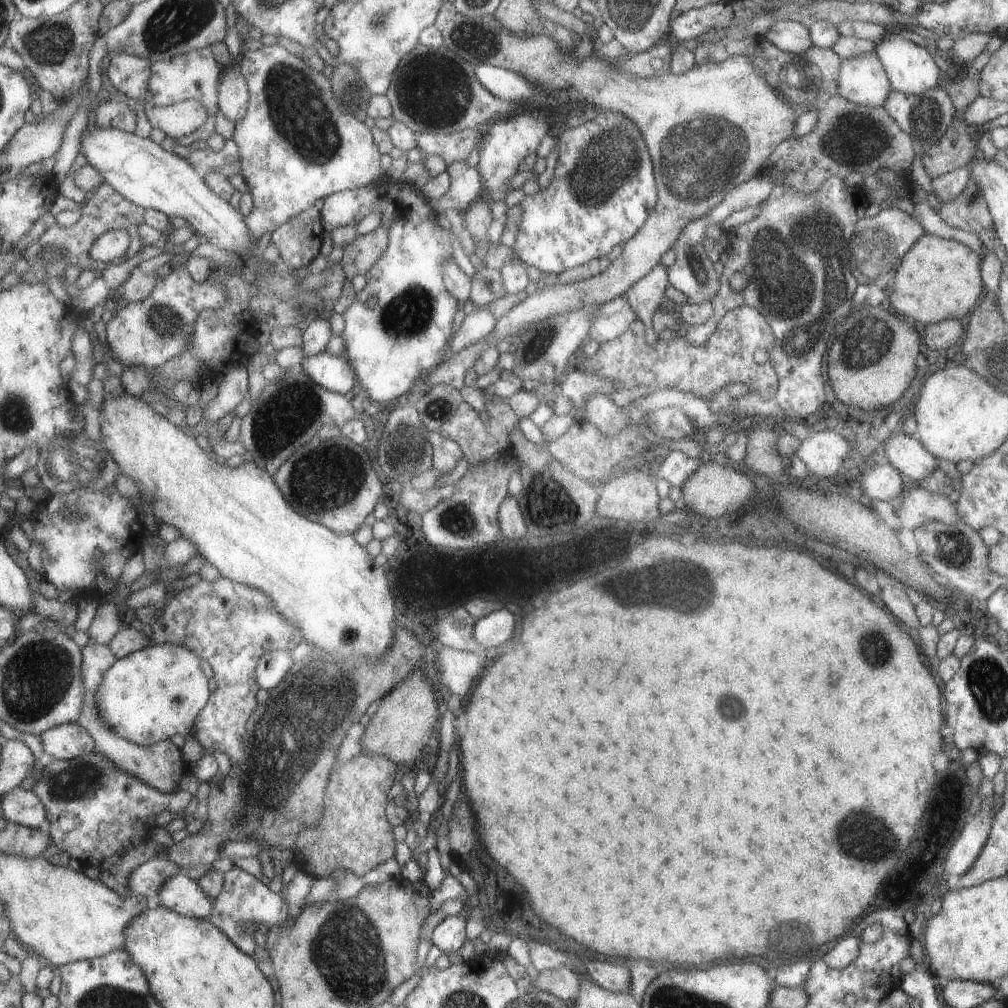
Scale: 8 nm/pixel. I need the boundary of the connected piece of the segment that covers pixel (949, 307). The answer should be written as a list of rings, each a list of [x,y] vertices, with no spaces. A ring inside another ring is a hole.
[[[923,233],[900,258],[890,279],[889,306],[901,317],[921,322],[923,342],[933,350],[946,350],[965,335],[960,319],[983,296],[981,256],[959,241]]]

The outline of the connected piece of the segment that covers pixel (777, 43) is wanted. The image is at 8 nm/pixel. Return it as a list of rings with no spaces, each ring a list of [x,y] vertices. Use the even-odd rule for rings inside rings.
[[[793,20],[773,22],[769,30],[765,30],[763,38],[774,46],[774,51],[789,54],[803,54],[809,46],[813,45],[803,22]]]

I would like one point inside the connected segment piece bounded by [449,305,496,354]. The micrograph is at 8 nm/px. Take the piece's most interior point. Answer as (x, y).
(473, 328)

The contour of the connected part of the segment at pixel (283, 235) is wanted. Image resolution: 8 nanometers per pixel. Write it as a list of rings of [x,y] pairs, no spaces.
[[[312,206],[311,209],[297,214],[296,217],[291,218],[271,233],[271,242],[280,252],[279,262],[283,263],[289,271],[303,268],[303,266],[307,267],[319,256],[319,246],[323,242],[323,237],[327,235],[321,218],[322,208]]]

